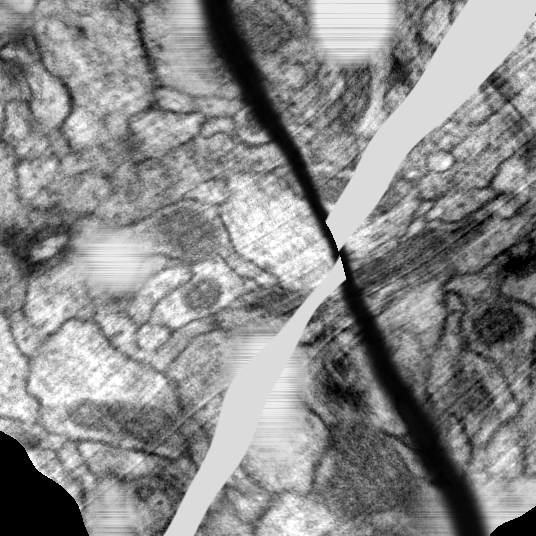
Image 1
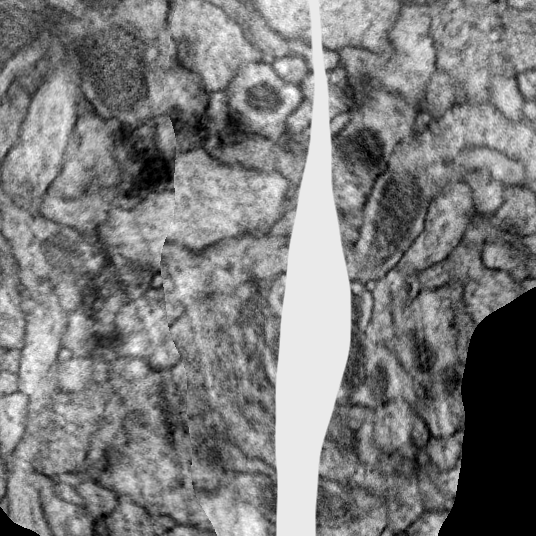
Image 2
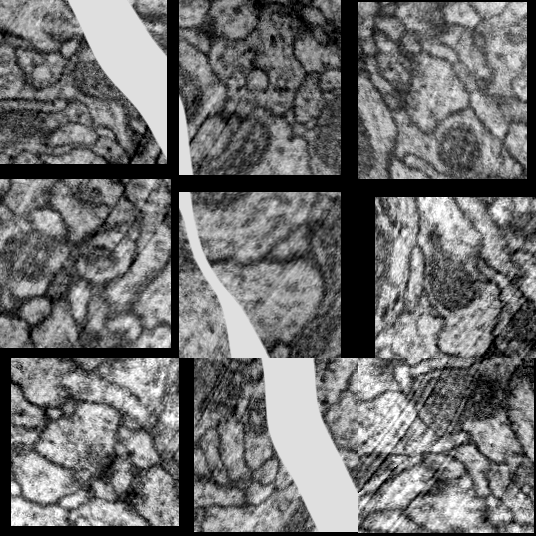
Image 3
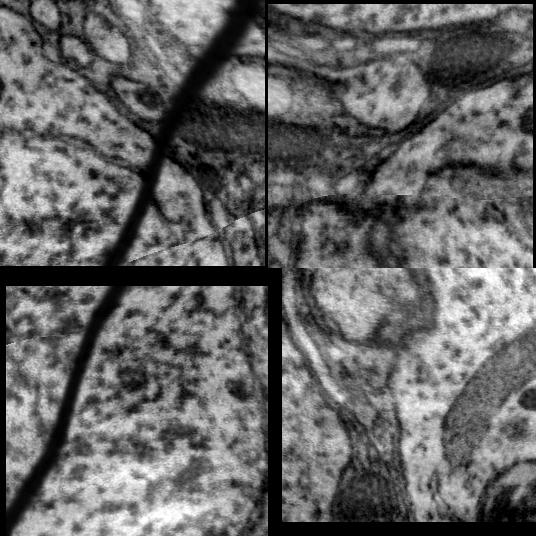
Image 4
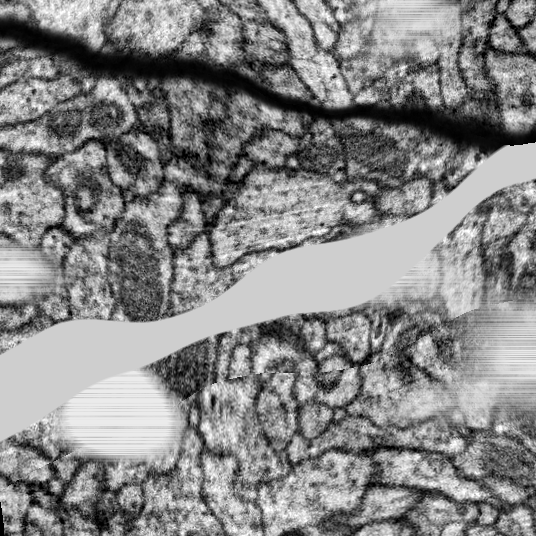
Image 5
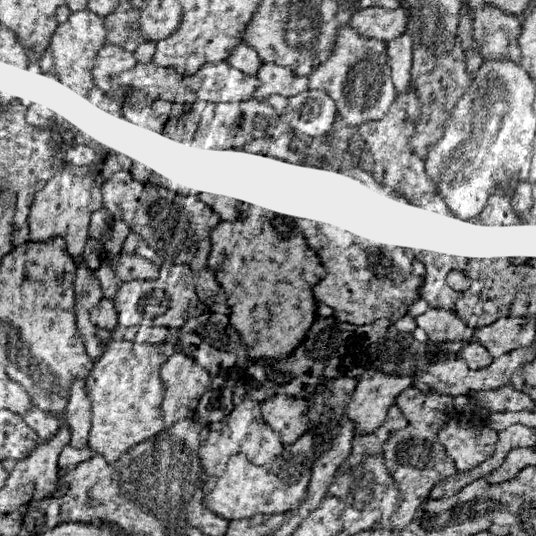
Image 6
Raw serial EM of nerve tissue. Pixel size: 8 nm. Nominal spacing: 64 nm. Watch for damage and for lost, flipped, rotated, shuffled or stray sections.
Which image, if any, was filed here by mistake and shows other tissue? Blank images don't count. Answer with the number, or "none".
4

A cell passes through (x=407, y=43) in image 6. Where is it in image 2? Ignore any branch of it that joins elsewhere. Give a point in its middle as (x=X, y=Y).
(x=355, y=416)

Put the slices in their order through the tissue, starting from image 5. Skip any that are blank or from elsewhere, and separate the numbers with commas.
5, 2, 6, 1, 3

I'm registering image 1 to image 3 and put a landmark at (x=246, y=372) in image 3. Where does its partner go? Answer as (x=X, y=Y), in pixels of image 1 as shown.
(x=233, y=258)

